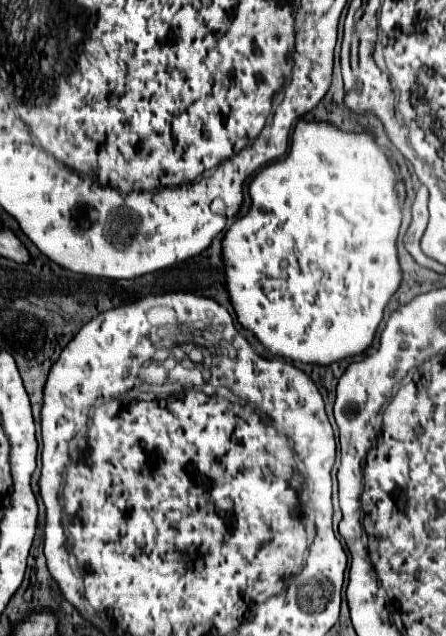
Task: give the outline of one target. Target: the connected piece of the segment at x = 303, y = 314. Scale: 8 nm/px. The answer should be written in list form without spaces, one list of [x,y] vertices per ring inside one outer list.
[[[299,119],[297,127],[293,131],[293,141],[291,141],[291,149],[289,149],[287,157],[267,165],[263,171],[259,171],[255,175],[255,179],[249,183],[249,197],[251,197],[249,213],[235,219],[227,227],[223,241],[221,241],[221,259],[225,263],[225,283],[227,283],[229,301],[235,309],[237,321],[247,331],[251,331],[269,353],[291,359],[291,361],[303,361],[303,363],[325,367],[325,365],[337,363],[341,359],[365,353],[373,345],[375,331],[383,319],[383,309],[389,305],[393,293],[397,291],[397,287],[401,283],[397,240],[403,219],[402,211],[411,212],[411,208],[405,208],[403,204],[407,205],[407,202],[414,199],[414,184],[416,182],[419,181],[404,156],[396,150],[392,143],[388,143],[388,149],[385,151],[385,147],[379,145],[375,133],[345,131],[331,121]]]

